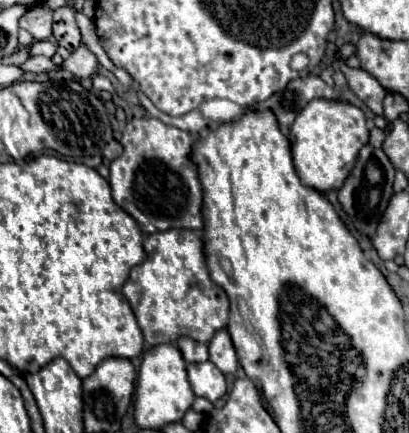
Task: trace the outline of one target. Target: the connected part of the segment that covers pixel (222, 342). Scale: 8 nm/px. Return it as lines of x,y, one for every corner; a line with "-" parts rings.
219,330
209,342
209,360
223,374
233,374
239,368
239,360
237,360
237,354
227,330

